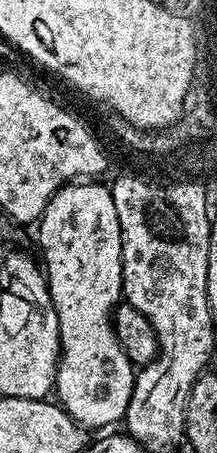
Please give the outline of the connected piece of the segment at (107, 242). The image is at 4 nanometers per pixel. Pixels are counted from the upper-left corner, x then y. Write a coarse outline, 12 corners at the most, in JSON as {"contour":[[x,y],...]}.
{"contour":[[69,183],[38,222],[60,324],[55,396],[123,422],[122,235],[111,188]]}

